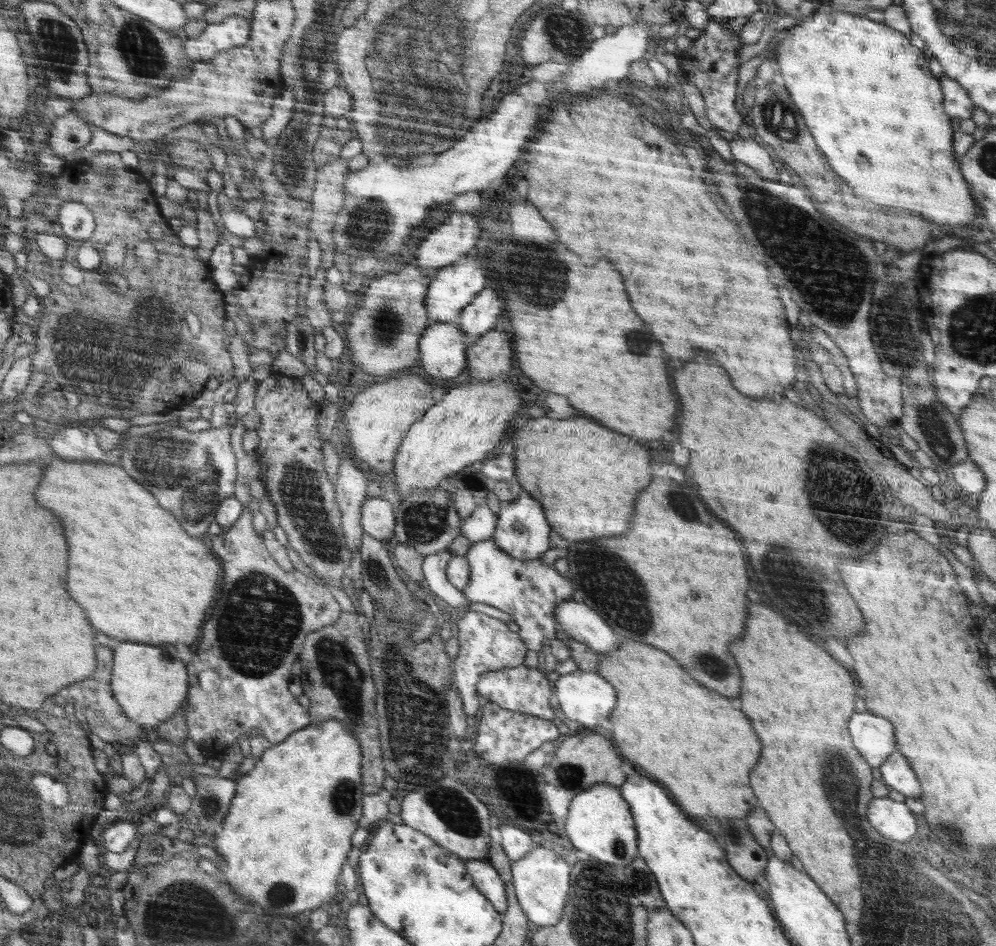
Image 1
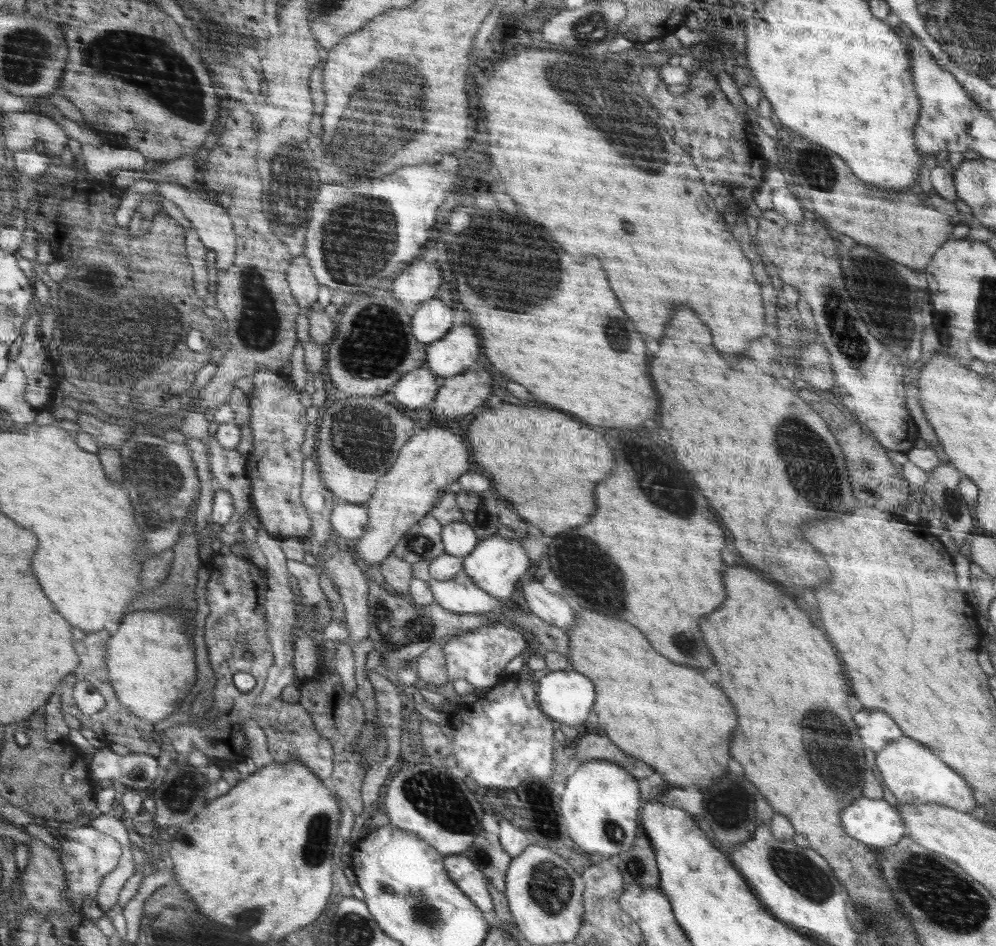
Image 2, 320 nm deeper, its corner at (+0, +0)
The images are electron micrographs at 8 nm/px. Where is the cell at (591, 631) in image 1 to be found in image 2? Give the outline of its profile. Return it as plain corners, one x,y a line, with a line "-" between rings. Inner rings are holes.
541,580
524,583
520,590
533,615
561,629
574,624
574,610
558,595
547,591
542,586

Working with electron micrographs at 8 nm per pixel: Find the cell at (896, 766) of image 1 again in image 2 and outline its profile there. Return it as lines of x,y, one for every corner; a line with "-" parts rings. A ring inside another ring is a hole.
902,736
900,740
889,742
882,750
876,751
875,755
882,780
899,803
934,803
963,813
972,812
978,805
975,796
970,792
970,786
962,780
962,775
916,740

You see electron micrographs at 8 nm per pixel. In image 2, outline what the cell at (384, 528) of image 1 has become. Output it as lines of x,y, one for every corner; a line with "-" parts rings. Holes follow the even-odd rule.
339,501
331,512
332,534
342,538
357,539
364,534
367,520
366,504

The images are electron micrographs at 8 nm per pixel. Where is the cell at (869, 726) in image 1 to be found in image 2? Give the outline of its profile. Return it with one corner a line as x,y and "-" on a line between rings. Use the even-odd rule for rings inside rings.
862,710
854,716
854,722
858,724
860,738
864,747
876,752
882,750
892,740
898,740
902,730
880,710

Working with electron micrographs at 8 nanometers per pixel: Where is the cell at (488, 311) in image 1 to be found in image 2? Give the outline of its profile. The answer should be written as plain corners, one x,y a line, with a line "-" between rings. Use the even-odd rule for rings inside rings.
460,326
460,328
450,329
441,340
432,342
426,346
428,360
425,365
437,375
442,381
447,376
456,376
473,368
478,363
480,352
480,340
476,336
476,330
472,326

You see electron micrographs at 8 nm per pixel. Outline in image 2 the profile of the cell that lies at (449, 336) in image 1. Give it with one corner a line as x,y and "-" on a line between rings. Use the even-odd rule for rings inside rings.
425,364
411,370
388,392
396,404
402,404
412,410
422,410
435,400
441,381

